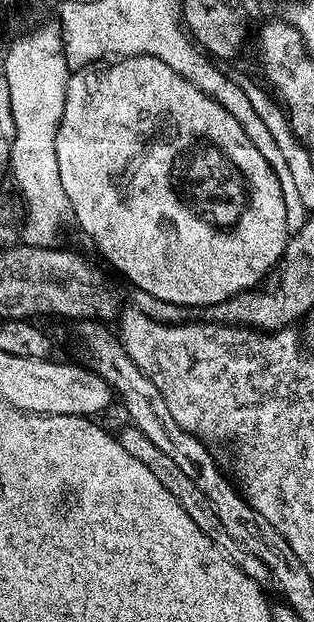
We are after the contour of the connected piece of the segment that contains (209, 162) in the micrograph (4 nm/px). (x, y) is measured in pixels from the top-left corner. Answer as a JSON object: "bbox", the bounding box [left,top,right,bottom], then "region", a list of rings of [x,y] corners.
{"bbox":[55,54,291,308],"region":[[[140,54],[134,58],[119,58],[110,61],[104,69],[105,68],[105,71],[101,71],[102,67],[94,64],[70,73],[69,83],[66,85],[66,104],[61,113],[59,132],[55,136],[55,154],[59,156],[59,178],[63,180],[65,195],[69,197],[72,217],[74,219],[77,217],[77,222],[81,225],[82,232],[97,245],[98,252],[101,253],[131,285],[138,286],[143,293],[150,294],[151,297],[158,298],[161,302],[170,302],[173,306],[206,306],[206,308],[212,308],[221,302],[227,301],[229,298],[234,298],[236,294],[241,294],[245,290],[254,289],[254,287],[260,283],[257,281],[259,281],[269,269],[272,271],[274,267],[280,263],[281,257],[285,255],[285,246],[291,237],[291,232],[287,228],[287,208],[283,208],[283,192],[279,188],[279,180],[275,176],[273,169],[267,164],[267,160],[263,160],[263,155],[259,152],[259,148],[255,148],[255,144],[251,144],[251,140],[247,140],[247,132],[243,132],[239,120],[235,120],[235,116],[231,116],[231,112],[227,112],[227,108],[223,108],[218,102],[211,100],[211,96],[199,92],[199,88],[195,88],[195,84],[183,80],[183,76],[179,76],[179,72],[175,72],[175,68],[167,68],[167,64],[163,64],[163,60],[152,58],[146,54]]]}

